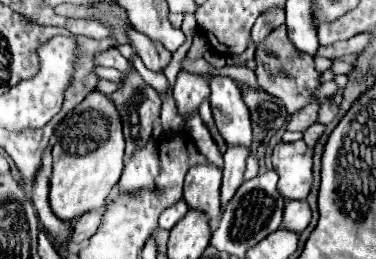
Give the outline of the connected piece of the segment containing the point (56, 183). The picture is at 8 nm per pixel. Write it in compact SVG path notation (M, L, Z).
M90 92L58 126L58 142L52 148L50 208L60 220L74 220L90 210L106 206L106 198L120 180L124 168L124 136L116 106L100 92Z

